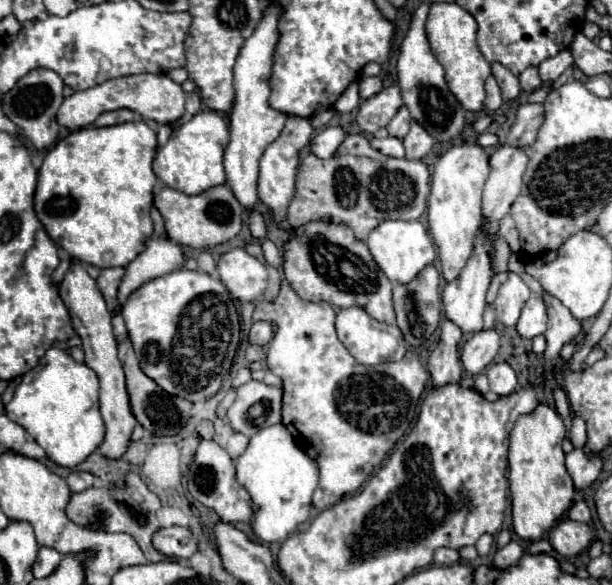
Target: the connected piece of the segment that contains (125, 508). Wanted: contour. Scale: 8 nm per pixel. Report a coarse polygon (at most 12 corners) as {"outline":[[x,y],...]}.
{"outline":[[138,474],[124,488],[72,492],[66,516],[134,536],[150,562],[170,560],[152,546],[160,500]]}

